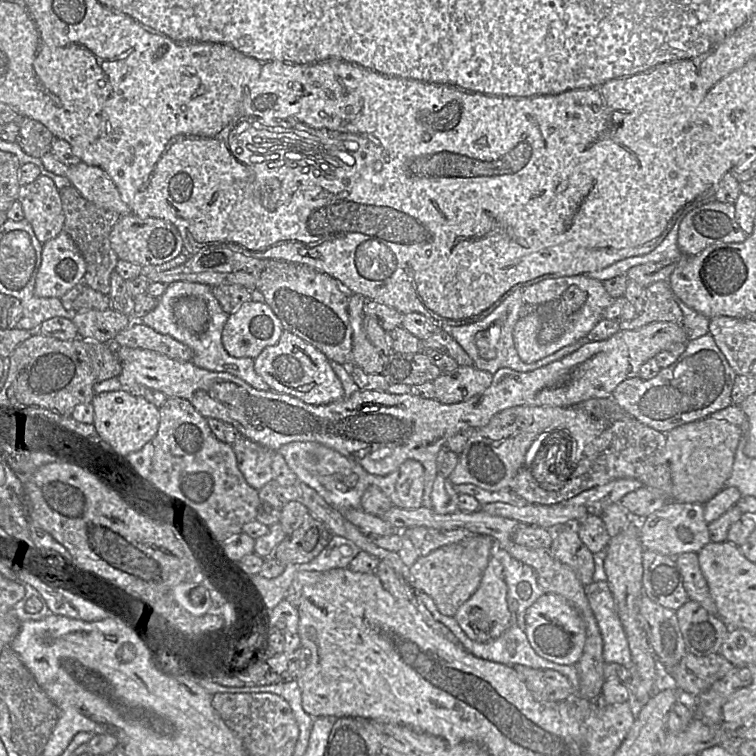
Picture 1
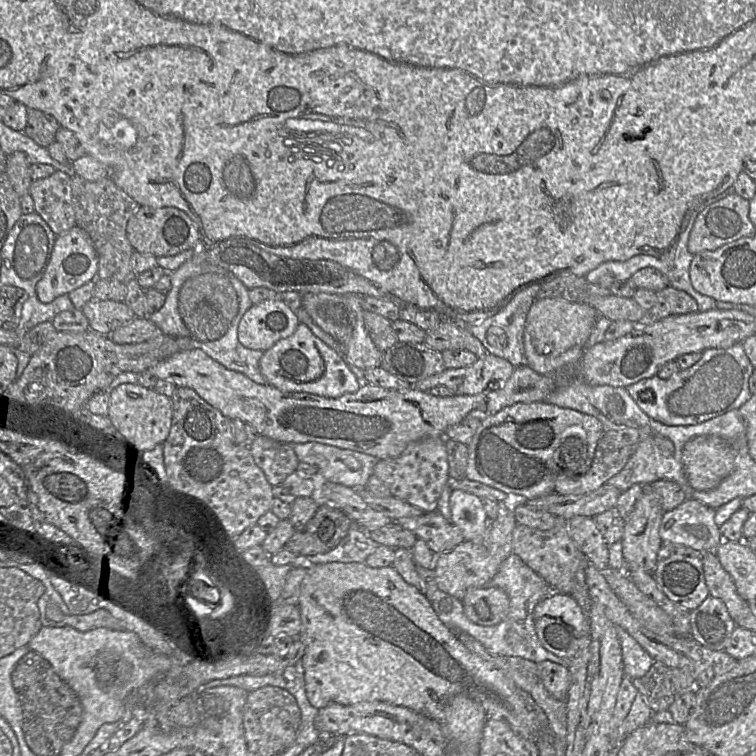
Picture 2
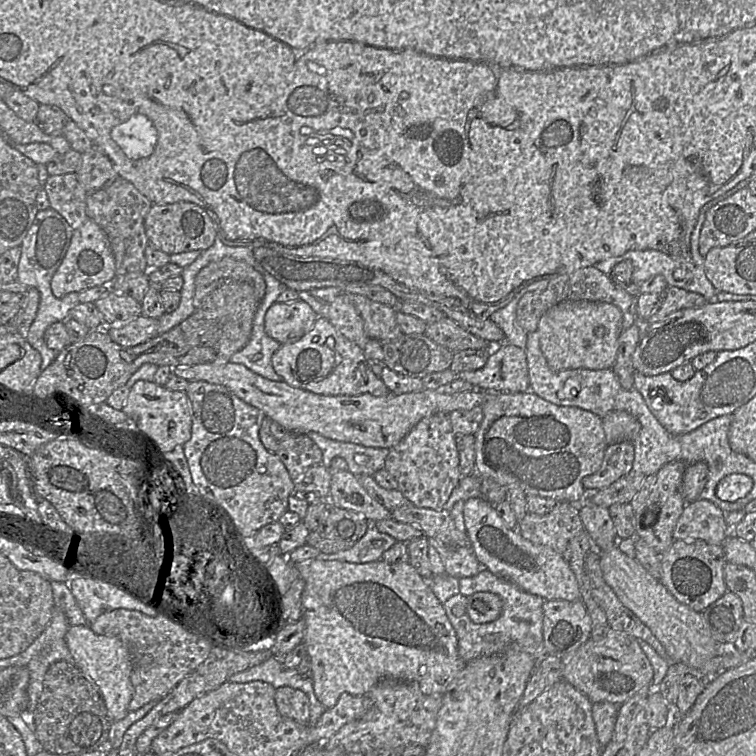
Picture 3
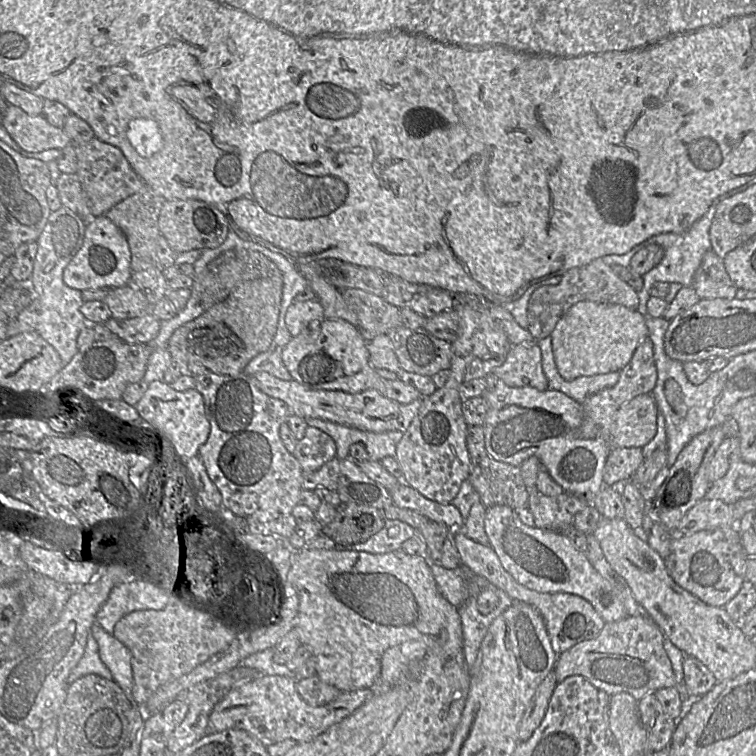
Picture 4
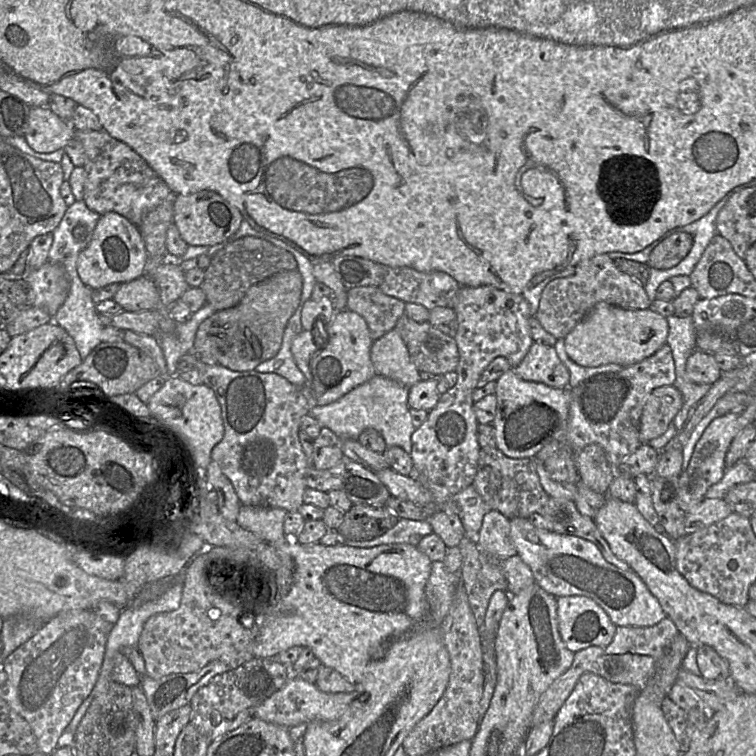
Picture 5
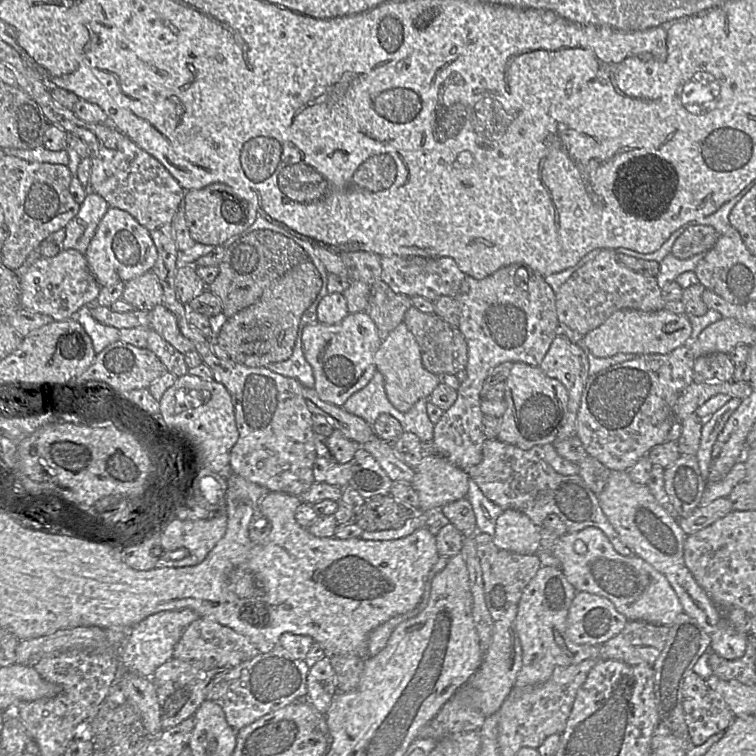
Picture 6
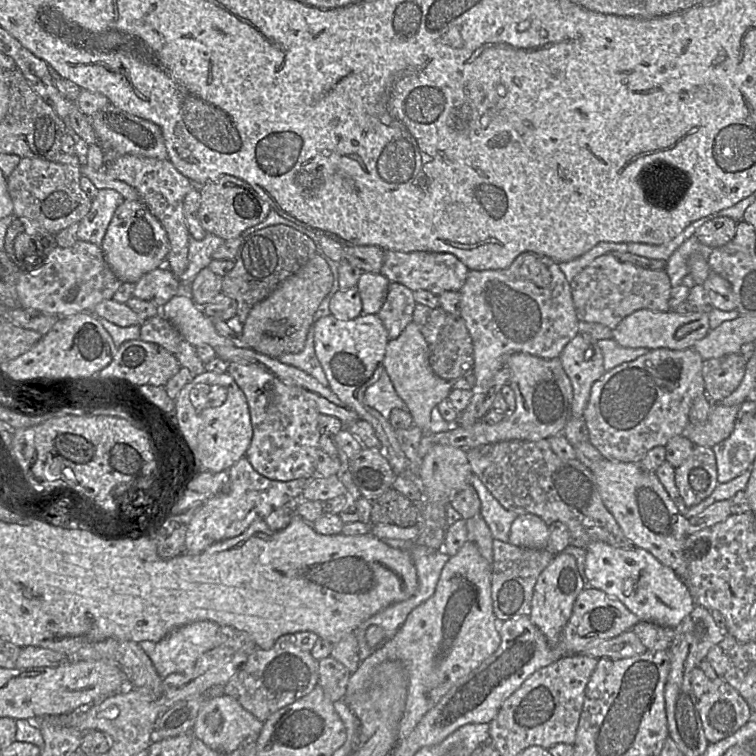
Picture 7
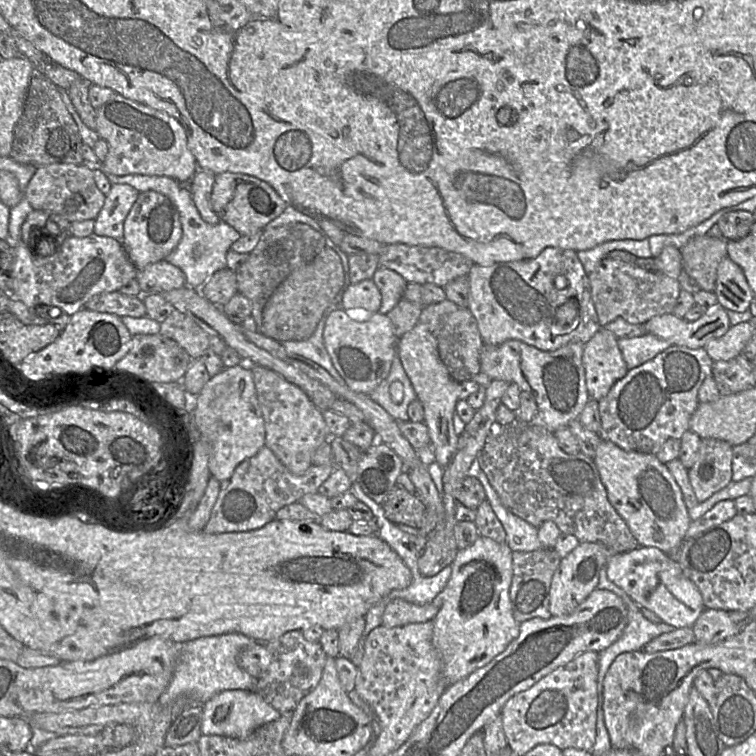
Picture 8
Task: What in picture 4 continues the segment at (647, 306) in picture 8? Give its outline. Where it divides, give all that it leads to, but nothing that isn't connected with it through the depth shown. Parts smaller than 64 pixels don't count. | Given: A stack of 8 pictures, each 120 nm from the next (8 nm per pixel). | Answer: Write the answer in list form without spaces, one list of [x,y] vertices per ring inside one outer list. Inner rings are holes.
[[[597,258],[590,263],[572,268],[561,275],[561,280],[554,285],[541,285],[532,293],[527,306],[527,330],[536,339],[549,337],[557,322],[568,309],[579,301],[593,301],[604,304],[620,304],[630,310],[636,310],[639,304],[638,293],[614,272],[613,268],[605,264],[602,258]]]

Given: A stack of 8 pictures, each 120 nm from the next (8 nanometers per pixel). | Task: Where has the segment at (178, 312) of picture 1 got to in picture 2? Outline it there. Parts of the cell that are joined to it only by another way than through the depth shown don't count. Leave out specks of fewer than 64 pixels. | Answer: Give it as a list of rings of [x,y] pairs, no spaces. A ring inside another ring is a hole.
[[[227,272],[203,273],[188,279],[178,294],[178,311],[190,336],[200,342],[217,340],[223,335],[229,320],[236,317],[239,299]]]

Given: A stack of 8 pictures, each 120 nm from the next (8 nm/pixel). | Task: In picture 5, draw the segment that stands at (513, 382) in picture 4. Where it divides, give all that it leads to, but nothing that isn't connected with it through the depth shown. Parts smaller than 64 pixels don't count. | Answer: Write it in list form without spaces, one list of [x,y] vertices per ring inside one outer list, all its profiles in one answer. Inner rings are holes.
[[[534,342],[520,364],[512,368],[517,376],[526,381],[560,389],[569,386],[569,370],[560,360],[555,346]]]

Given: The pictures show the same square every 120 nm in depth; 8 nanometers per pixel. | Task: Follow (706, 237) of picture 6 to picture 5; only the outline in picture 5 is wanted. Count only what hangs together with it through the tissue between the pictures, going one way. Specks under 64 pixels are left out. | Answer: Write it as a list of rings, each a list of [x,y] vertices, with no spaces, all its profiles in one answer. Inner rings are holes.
[[[673,233],[662,240],[650,253],[648,262],[650,268],[668,269],[676,266],[689,253],[693,237],[689,233]]]

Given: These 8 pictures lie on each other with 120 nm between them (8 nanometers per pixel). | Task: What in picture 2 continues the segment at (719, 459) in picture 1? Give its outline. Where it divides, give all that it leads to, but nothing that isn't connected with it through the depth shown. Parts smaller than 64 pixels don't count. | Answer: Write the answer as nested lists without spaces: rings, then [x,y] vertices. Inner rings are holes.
[[[697,436],[685,443],[681,460],[689,487],[708,491],[733,471],[735,452],[718,436]]]

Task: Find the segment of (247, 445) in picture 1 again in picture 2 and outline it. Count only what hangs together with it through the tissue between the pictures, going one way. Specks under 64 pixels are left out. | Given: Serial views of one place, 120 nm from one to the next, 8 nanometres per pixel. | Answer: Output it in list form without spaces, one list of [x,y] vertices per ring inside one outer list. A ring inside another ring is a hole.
[[[262,435],[252,439],[250,452],[272,487],[280,486],[290,474],[296,471],[300,463],[292,444],[282,443]]]

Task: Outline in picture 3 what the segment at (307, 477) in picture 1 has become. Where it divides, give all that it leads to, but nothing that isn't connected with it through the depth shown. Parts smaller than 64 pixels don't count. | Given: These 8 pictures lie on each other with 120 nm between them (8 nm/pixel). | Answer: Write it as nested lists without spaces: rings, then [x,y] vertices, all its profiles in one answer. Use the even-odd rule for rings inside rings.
[[[313,431],[308,432],[307,435],[321,449],[321,463],[326,468],[330,468],[335,457],[341,457],[347,463],[347,471],[357,477],[374,476],[378,470],[384,468],[390,452],[390,449],[387,448],[365,447],[359,444],[332,440]]]

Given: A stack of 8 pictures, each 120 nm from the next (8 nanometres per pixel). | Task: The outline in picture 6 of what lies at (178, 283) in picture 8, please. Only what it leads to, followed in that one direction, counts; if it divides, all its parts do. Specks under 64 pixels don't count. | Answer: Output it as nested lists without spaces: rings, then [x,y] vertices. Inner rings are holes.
[[[148,271],[126,282],[121,298],[137,310],[151,311],[162,303],[163,288],[156,274]]]

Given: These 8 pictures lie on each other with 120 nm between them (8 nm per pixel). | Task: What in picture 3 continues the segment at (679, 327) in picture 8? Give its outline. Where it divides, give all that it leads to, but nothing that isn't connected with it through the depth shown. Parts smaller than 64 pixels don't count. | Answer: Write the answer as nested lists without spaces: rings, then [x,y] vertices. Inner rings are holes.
[[[564,301],[550,308],[539,320],[539,344],[548,366],[554,371],[612,368],[617,357],[618,338],[624,313],[605,302]]]

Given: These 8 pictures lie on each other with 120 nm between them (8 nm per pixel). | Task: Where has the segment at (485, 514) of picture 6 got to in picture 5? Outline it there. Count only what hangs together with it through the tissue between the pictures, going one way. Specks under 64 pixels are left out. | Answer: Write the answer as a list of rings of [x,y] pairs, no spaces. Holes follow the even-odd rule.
[[[473,483],[454,494],[452,499],[458,505],[459,517],[465,529],[464,539],[471,539],[477,542],[483,517],[491,510],[491,507],[483,501]]]

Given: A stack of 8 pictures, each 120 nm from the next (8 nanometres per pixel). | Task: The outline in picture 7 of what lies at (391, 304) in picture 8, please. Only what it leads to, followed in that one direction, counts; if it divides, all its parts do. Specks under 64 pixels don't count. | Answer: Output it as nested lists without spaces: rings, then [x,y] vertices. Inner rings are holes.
[[[363,272],[357,282],[357,289],[362,302],[361,315],[377,314],[385,302],[390,281],[380,273]]]

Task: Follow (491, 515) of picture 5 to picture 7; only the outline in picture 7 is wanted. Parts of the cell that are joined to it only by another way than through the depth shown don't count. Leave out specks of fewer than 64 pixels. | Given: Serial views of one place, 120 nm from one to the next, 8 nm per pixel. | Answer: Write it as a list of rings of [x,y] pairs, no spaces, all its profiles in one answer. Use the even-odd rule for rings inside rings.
[[[533,514],[518,515],[513,521],[507,543],[532,549],[545,549],[549,540],[549,526]]]

